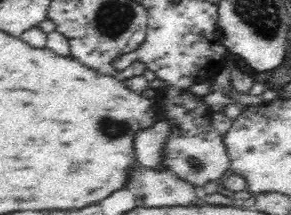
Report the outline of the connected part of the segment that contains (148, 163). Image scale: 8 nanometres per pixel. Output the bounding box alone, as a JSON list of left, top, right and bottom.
[133,121,168,168]

